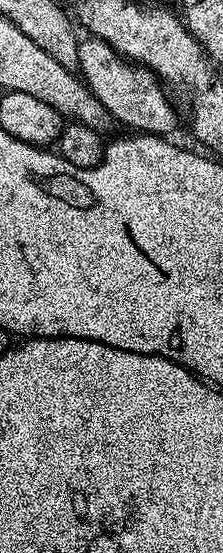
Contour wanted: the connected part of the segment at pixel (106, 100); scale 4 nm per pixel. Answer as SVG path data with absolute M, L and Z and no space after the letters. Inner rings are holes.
M93 38L83 39L79 43L76 68L86 87L106 107L107 113L117 123L119 120L130 127L127 129L156 136L166 136L173 130L178 116L170 105L171 97L149 68L135 66L131 61L119 56L112 46Z

